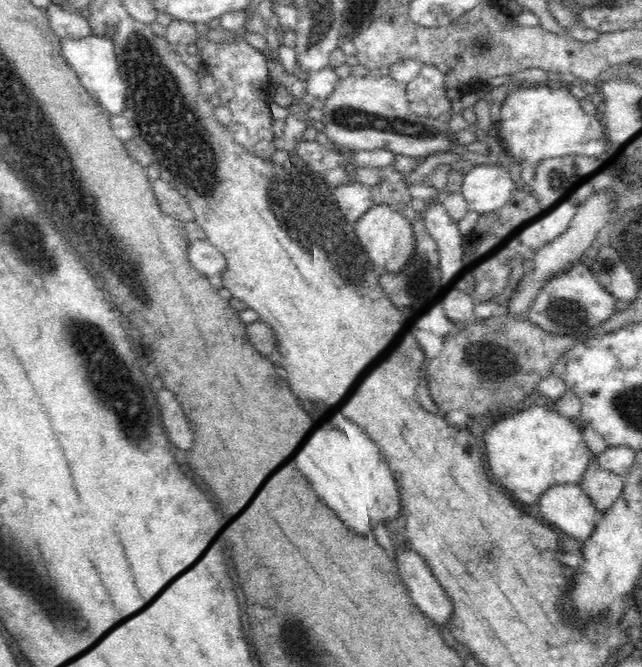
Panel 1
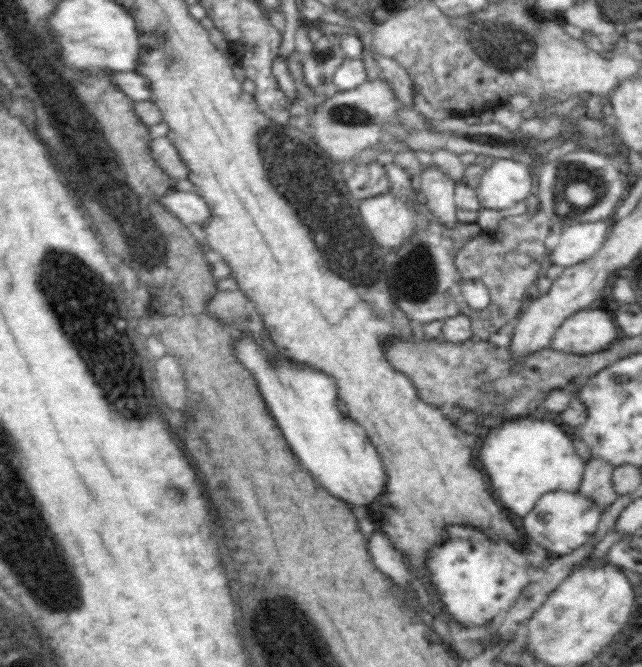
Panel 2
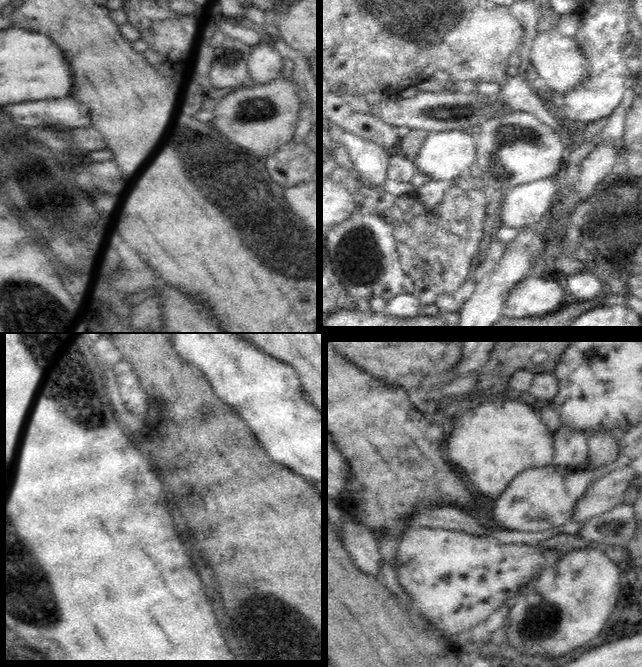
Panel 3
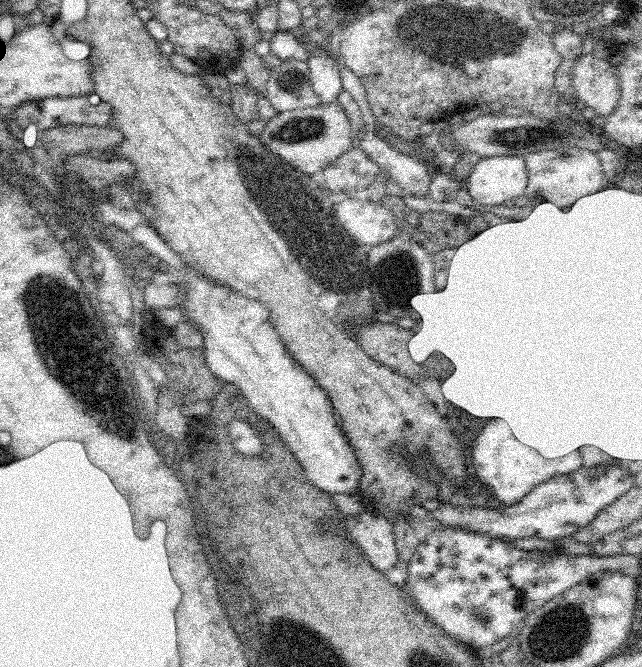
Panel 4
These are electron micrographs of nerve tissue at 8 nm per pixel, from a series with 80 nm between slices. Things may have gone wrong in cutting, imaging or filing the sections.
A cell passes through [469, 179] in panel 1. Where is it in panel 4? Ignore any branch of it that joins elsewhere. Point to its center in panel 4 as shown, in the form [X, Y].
[494, 180]

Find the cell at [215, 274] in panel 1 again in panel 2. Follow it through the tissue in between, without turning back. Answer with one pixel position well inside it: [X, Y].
[192, 210]

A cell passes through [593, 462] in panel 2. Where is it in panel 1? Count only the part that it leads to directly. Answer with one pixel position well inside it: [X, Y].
[603, 487]

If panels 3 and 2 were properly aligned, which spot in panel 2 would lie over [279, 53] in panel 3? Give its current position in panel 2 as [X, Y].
[367, 62]

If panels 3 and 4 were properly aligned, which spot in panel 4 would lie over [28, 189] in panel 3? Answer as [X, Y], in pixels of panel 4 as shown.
[57, 186]

